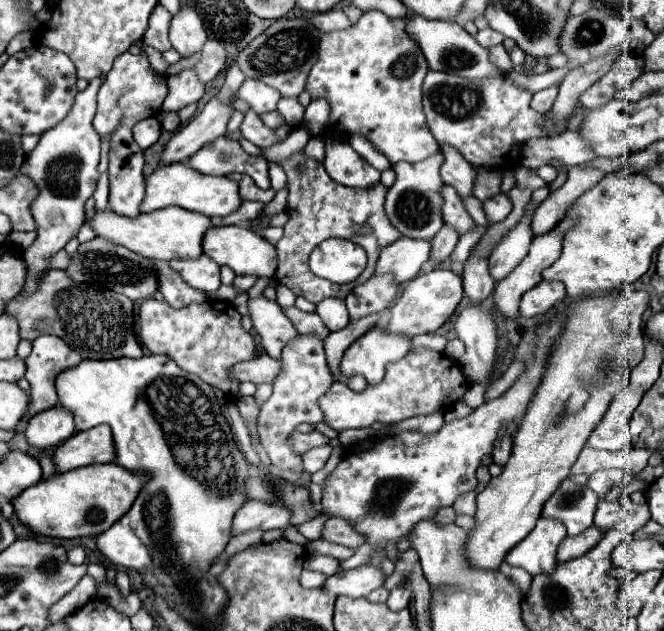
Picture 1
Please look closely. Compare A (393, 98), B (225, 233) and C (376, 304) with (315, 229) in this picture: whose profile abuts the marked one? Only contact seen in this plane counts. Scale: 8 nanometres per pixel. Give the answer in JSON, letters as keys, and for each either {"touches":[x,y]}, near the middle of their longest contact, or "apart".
{"A":"apart","B":{"touches":[276,261]},"C":{"touches":[357,284]}}

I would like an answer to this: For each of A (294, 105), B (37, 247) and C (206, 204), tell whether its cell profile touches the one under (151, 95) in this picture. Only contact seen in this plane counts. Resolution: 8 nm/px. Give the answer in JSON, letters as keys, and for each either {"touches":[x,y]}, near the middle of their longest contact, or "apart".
{"A":"apart","B":{"touches":[96,112]},"C":{"touches":[143,195]}}

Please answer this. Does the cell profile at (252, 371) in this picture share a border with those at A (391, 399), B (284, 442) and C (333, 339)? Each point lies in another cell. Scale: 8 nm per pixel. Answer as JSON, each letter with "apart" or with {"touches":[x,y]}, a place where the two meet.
{"A":"apart","B":{"touches":[279,370]},"C":"apart"}

